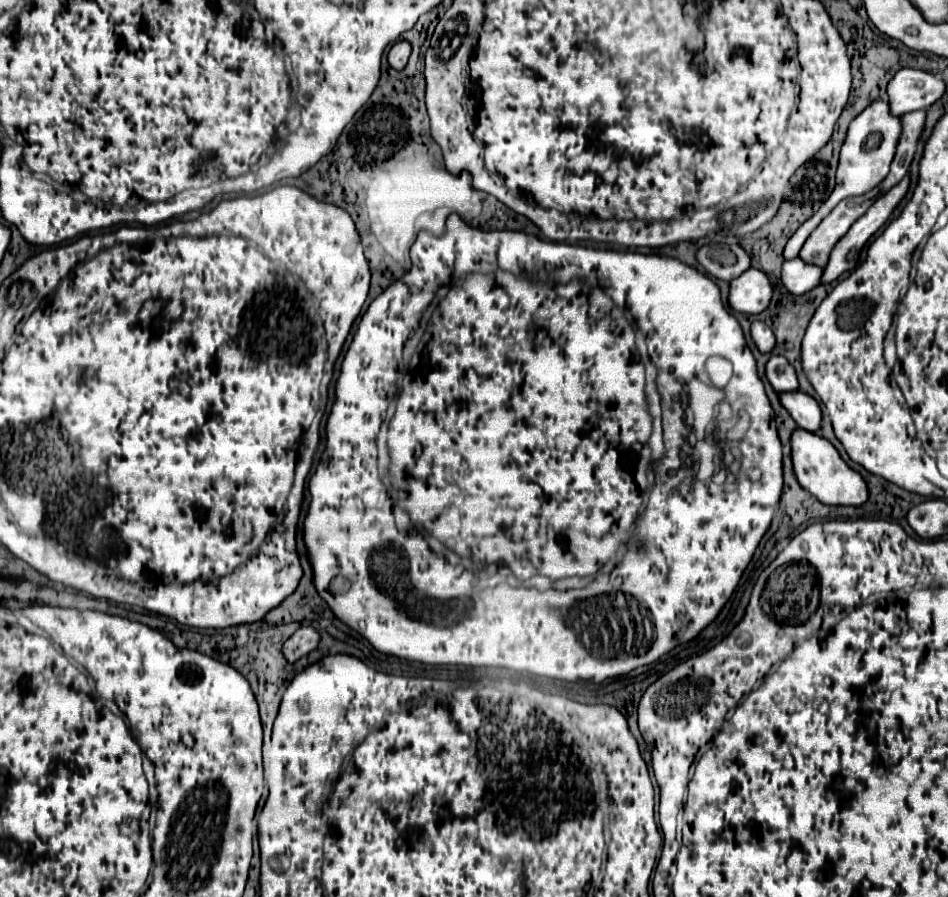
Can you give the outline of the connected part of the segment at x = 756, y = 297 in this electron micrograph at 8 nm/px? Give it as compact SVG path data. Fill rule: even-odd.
M748 268L738 278L730 280L728 304L730 308L756 316L760 314L772 298L772 284L768 276L756 268Z

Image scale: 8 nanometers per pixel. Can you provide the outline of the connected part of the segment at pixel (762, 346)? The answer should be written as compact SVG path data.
M760 320L750 322L750 338L754 340L754 344L756 344L756 348L760 352L770 352L774 342L776 342L772 330L764 322L760 322Z

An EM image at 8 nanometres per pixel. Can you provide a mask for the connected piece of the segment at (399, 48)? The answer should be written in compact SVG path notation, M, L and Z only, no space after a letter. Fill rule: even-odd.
M400 40L396 42L390 52L388 52L388 64L394 68L394 70L402 70L408 62L408 56L410 56L410 44L406 40Z

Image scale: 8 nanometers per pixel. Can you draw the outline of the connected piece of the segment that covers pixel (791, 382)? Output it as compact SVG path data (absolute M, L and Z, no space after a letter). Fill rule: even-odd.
M772 356L766 362L766 378L776 392L798 390L798 380L794 368L782 356Z

